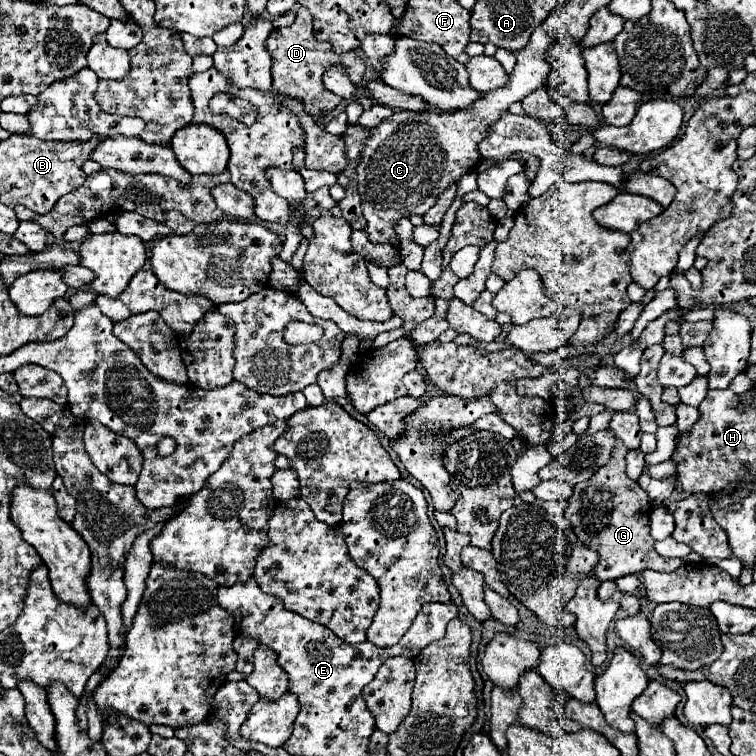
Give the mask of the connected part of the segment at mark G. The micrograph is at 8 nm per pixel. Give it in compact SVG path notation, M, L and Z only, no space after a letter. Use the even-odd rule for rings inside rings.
M617 438L611 460L601 466L589 480L573 486L573 496L565 508L565 516L571 522L577 538L599 554L595 576L601 582L627 574L639 574L647 568L673 572L683 564L681 558L661 558L655 552L655 540L649 534L649 512L651 502L647 494L635 480L625 474L625 444Z

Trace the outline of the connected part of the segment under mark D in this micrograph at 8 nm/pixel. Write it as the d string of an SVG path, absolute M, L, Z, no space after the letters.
M299 8L297 12L297 18L291 26L287 28L275 28L267 42L265 42L265 48L267 52L271 54L271 78L273 78L273 92L277 94L283 94L283 96L291 96L295 100L301 100L303 106L305 106L305 112L309 116L313 116L317 122L319 118L327 116L339 102L341 98L331 94L325 84L323 84L323 74L325 70L329 70L331 66L343 66L347 76L351 78L351 82L357 86L357 88L365 88L365 80L363 80L363 74L365 74L365 64L363 60L351 50L351 52L345 52L345 54L335 54L331 50L331 44L329 42L319 42L315 40L313 36L313 28L311 28L311 16L309 16L309 10L307 8Z

